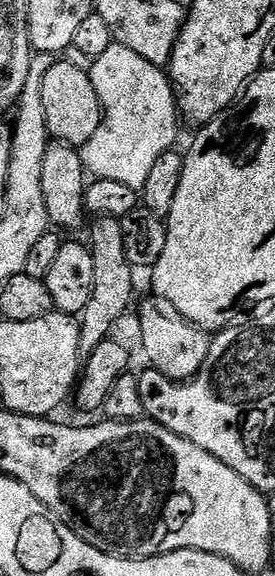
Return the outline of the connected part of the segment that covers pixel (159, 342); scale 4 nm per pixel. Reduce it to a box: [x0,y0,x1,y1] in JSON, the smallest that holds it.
[138,300,211,383]

